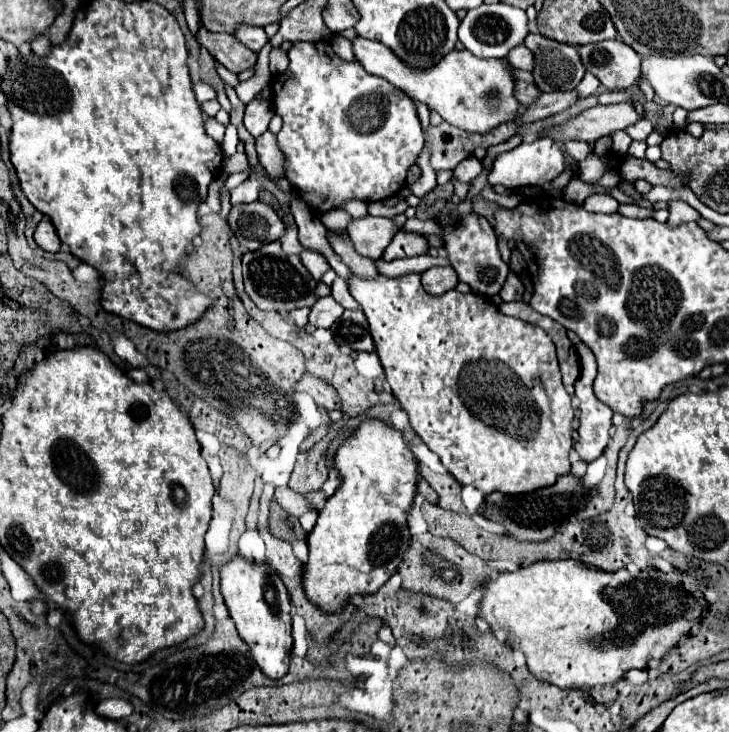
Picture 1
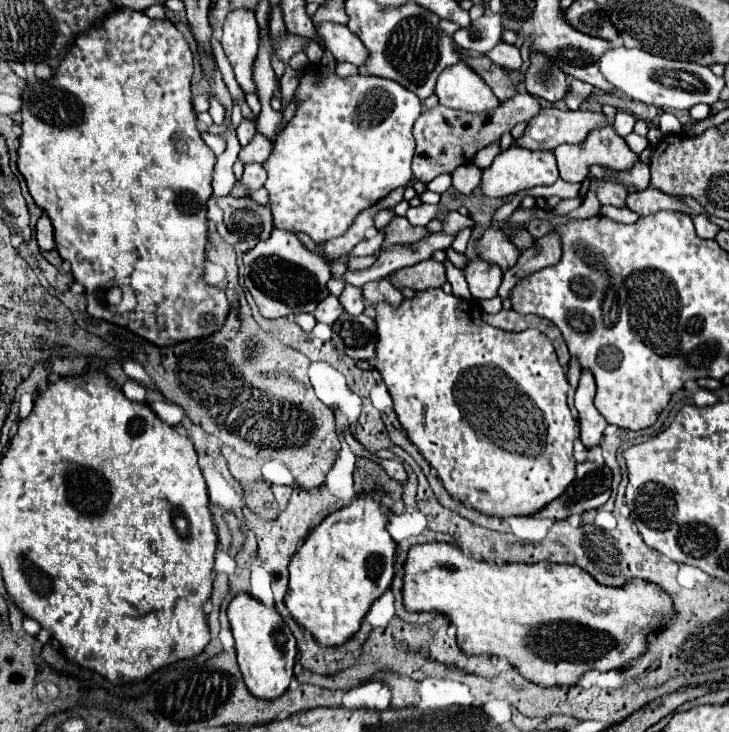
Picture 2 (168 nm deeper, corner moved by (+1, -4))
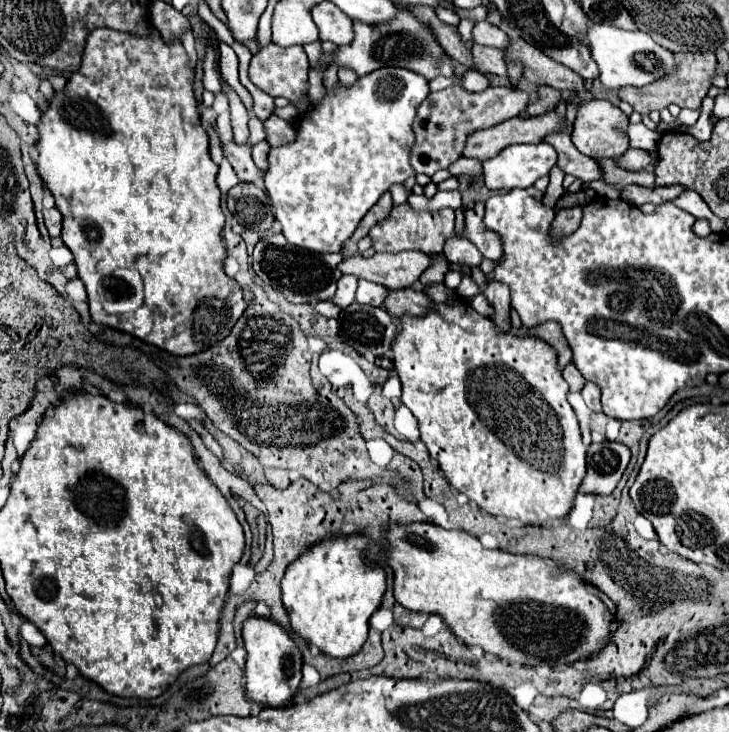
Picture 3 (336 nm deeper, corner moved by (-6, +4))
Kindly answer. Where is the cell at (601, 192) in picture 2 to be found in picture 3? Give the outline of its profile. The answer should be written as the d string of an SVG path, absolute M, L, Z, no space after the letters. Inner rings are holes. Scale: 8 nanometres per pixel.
M552 133L546 137L546 143L550 143L558 151L558 167L564 173L578 177L584 183L602 179L602 169L600 169L598 161L578 153L574 143L570 141L568 133Z

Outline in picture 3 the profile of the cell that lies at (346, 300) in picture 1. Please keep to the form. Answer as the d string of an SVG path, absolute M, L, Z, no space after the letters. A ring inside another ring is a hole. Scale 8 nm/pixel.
M358 281L358 291L356 291L356 301L358 303L366 303L366 305L374 305L380 307L384 297L386 297L388 289L378 285L378 283L370 283L370 281Z

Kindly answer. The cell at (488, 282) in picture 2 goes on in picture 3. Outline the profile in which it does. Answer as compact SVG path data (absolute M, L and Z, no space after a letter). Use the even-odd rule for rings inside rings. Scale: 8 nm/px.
M488 281L482 293L490 299L490 305L496 309L496 313L492 315L492 321L494 321L500 329L508 331L508 329L510 329L510 325L508 325L510 293L508 293L506 283L500 283L500 281Z

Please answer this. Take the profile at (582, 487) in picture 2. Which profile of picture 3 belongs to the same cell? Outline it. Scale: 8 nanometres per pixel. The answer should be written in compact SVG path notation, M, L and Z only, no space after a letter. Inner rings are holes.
M616 441L592 443L588 447L588 473L578 493L610 495L616 489L628 461L630 451L626 445Z

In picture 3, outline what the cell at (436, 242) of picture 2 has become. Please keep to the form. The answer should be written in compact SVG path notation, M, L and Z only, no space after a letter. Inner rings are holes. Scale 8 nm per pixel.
M476 203L464 211L464 233L460 237L472 241L478 251L492 261L498 261L504 253L502 237L484 225L484 203Z

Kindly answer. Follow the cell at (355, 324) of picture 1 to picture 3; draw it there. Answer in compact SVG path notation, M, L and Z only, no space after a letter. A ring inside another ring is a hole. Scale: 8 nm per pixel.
M352 303L338 315L340 337L360 355L382 357L390 353L396 325L384 307Z

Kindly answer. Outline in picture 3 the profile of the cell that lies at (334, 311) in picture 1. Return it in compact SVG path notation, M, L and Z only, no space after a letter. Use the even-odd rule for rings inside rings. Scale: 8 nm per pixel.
M342 275L338 279L338 289L336 295L332 297L332 303L336 303L340 309L346 309L348 305L354 303L354 295L356 295L356 277L354 275Z

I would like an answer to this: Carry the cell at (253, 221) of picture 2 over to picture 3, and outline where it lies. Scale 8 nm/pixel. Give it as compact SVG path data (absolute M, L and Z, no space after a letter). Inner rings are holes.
M238 183L228 191L228 209L238 223L256 233L272 227L274 215L268 195L254 183Z

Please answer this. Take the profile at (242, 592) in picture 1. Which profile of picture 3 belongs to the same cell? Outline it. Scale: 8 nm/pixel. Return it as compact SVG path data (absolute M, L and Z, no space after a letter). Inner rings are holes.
M250 615L242 627L244 649L248 651L246 659L246 695L254 703L270 705L270 707L284 707L296 695L300 679L302 679L302 653L296 647L290 633L276 623L274 619Z

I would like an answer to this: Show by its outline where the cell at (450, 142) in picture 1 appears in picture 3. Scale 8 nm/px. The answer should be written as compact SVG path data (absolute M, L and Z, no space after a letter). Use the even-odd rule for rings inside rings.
M452 85L444 91L430 93L418 107L418 115L414 119L416 143L410 157L414 171L434 175L440 169L448 169L458 157L462 157L466 139L474 131L494 127L506 119L522 115L528 103L530 93L514 87L490 87L482 93L468 93L458 85Z

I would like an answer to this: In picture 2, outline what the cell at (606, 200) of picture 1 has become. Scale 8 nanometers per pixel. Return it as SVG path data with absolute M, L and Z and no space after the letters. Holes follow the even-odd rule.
M605 205L605 207L601 207L599 213L611 217L613 221L621 221L621 223L635 223L635 221L639 219L639 215L633 213L633 211L627 209L627 207L613 207L613 205Z

